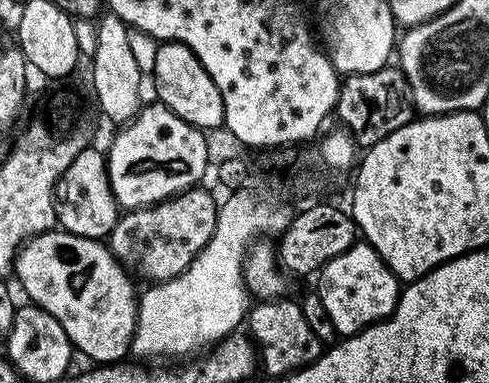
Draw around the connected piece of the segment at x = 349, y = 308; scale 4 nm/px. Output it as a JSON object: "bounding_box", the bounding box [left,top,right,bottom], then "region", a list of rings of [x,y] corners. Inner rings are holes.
{"bounding_box":[318,239,401,338],"region":[[[360,239],[337,258],[330,259],[318,273],[318,292],[330,323],[341,338],[353,337],[368,325],[383,321],[396,310],[401,282],[378,255],[374,246]]]}

